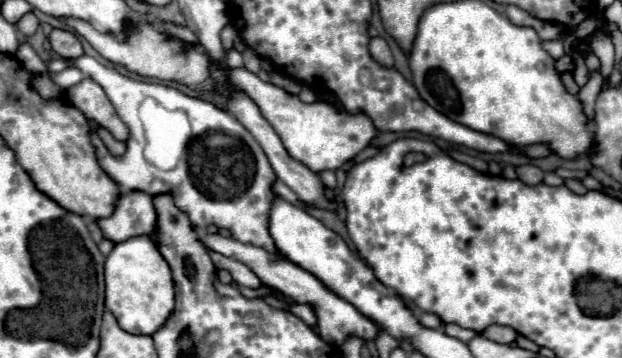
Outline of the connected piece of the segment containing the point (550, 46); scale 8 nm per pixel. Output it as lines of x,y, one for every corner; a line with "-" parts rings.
560,38
550,40
550,42
544,42
542,46
544,46
544,50
546,50
554,60
558,60
558,58
562,58
562,56
566,54
566,52
564,52
564,44
562,44

